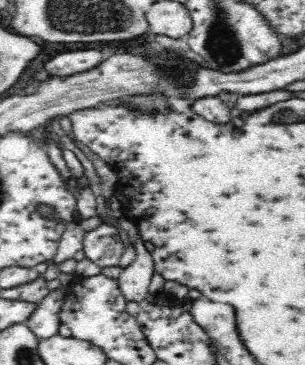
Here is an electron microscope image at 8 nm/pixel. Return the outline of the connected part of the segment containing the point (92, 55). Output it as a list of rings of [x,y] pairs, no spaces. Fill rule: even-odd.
[[[66,50],[46,61],[44,70],[50,77],[70,76],[98,66],[105,58],[103,50]]]

